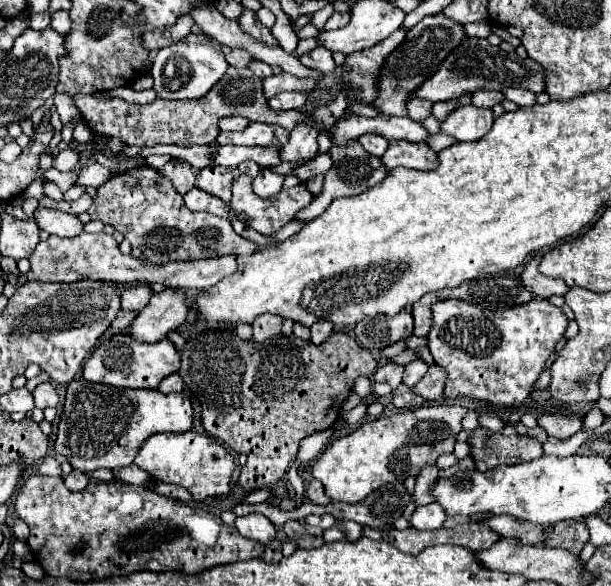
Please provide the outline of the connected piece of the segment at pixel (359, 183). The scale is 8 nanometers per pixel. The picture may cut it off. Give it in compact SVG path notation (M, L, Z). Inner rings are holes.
M349 141L347 145L333 145L331 147L331 159L333 159L333 167L325 173L325 185L323 185L323 191L305 207L301 209L301 213L297 213L295 221L301 221L301 223L309 223L313 221L315 217L319 217L333 199L337 197L351 197L351 195L359 195L363 191L367 191L369 187L377 185L379 181L385 179L387 175L387 167L383 165L381 159L369 155L363 151L363 147L359 145L359 141Z

